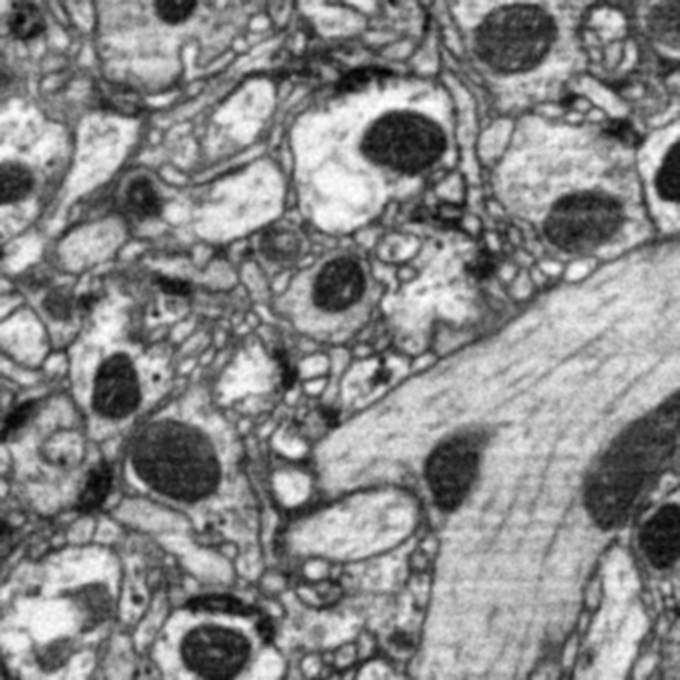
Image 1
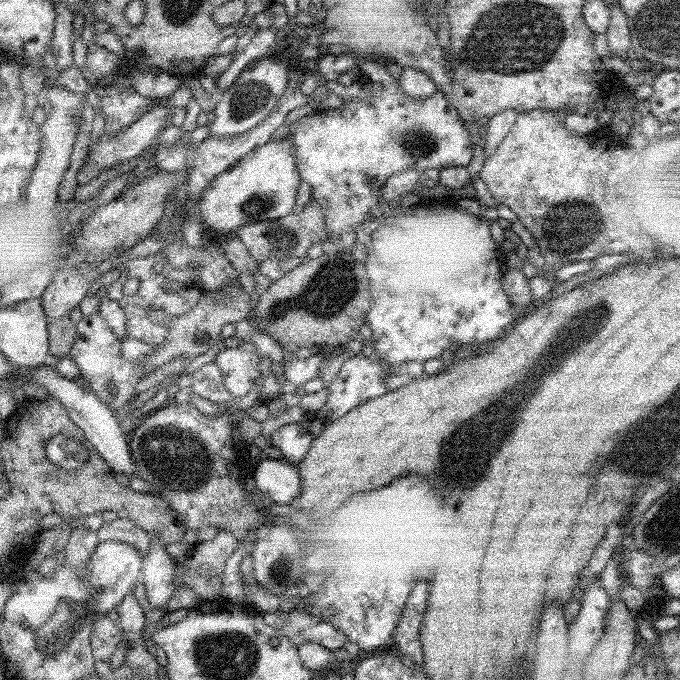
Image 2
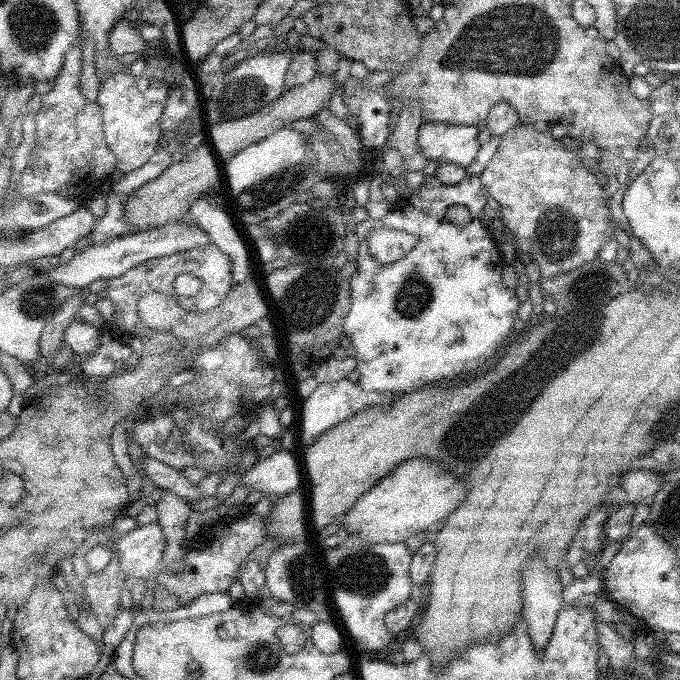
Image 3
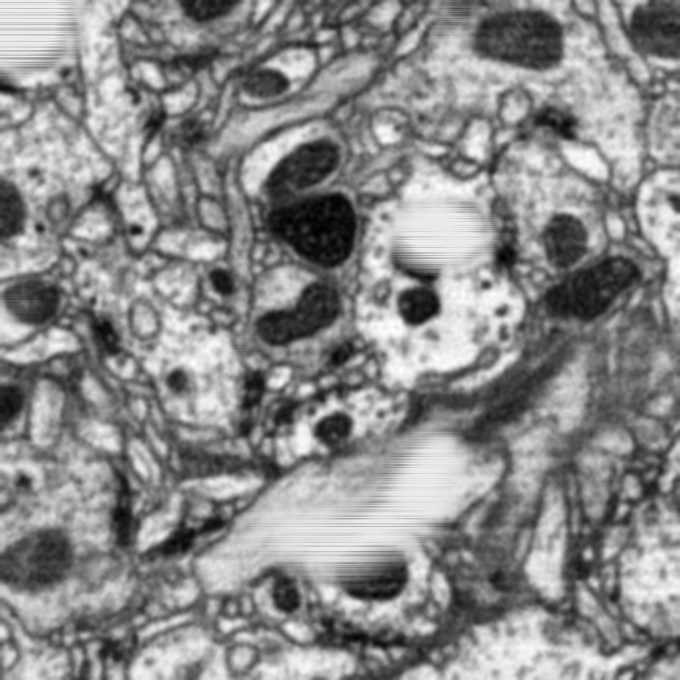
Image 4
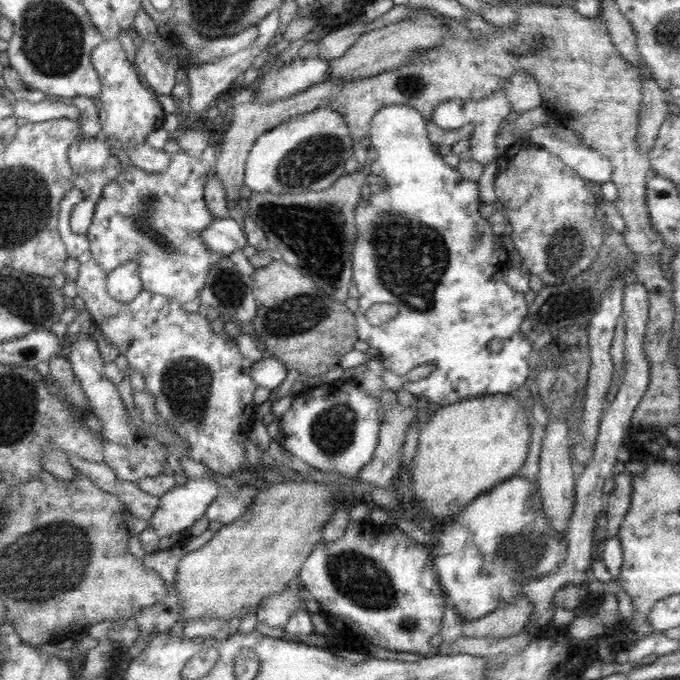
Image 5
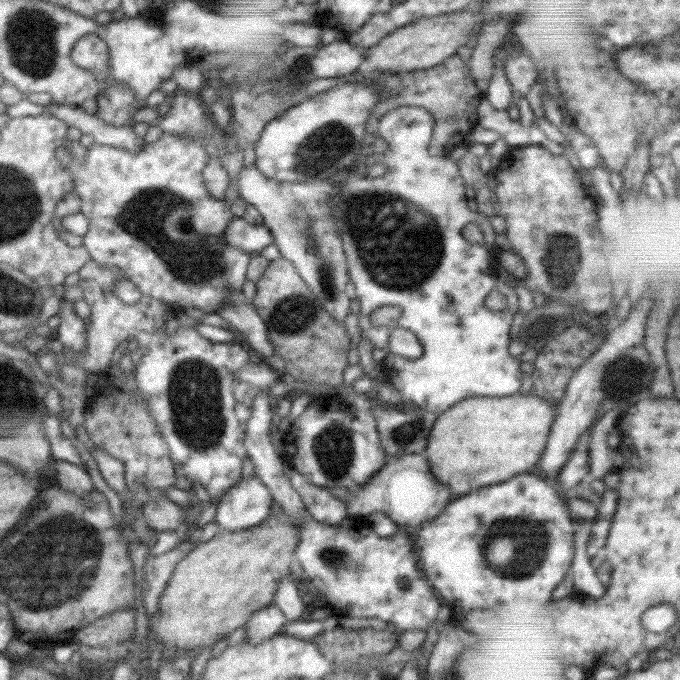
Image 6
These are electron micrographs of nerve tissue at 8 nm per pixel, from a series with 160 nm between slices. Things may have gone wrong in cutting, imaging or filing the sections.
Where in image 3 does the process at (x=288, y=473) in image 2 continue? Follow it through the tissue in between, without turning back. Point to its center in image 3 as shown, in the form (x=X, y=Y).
(x=282, y=473)

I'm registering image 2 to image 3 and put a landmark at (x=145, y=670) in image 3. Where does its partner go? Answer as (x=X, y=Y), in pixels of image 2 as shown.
(x=132, y=674)

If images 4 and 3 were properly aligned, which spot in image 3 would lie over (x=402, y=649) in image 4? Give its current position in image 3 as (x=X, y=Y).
(x=386, y=654)

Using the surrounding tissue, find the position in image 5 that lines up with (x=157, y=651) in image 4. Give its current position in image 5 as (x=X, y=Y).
(x=157, y=649)

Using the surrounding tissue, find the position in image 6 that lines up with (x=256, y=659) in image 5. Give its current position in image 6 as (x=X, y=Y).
(x=252, y=658)

